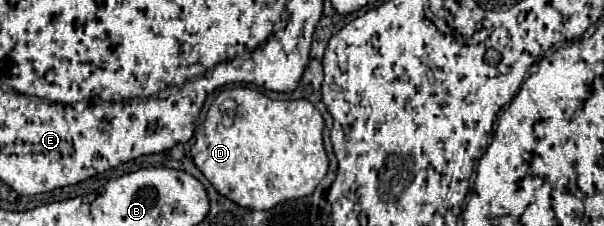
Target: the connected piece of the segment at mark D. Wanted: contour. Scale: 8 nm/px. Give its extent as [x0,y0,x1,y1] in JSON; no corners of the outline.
[192,87,328,209]

